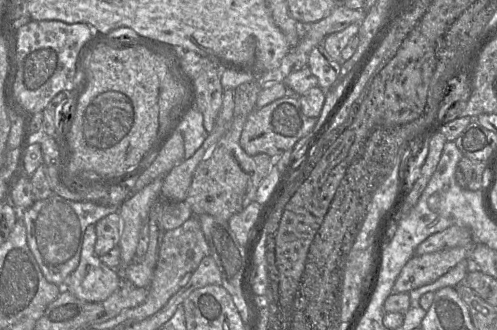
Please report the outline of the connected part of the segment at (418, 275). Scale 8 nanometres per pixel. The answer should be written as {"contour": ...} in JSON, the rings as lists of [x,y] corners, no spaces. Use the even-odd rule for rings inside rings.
{"contour":[[[463,245],[435,253],[414,255],[402,268],[393,286],[395,293],[409,293],[435,282],[462,260],[468,260],[475,245]]]}

